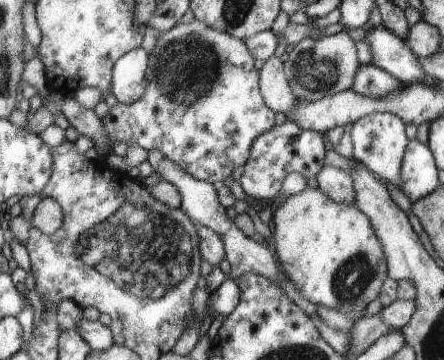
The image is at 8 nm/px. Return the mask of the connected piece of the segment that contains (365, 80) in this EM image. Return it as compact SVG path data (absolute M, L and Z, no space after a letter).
M371 63L359 66L355 82L353 82L350 90L361 96L381 96L381 98L385 98L385 96L393 94L395 90L399 92L399 88L403 88L401 81Z

